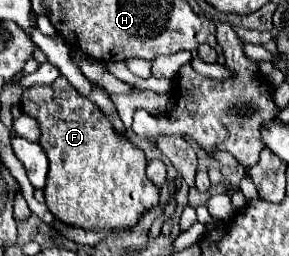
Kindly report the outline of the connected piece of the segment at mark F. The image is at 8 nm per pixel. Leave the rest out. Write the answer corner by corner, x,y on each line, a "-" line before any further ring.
65,77
55,79
49,87
37,85
23,91
21,109
41,125
39,145
49,157
49,177
43,191
55,219
89,231
117,233
133,229
145,211
157,207
159,189
145,175
143,151
117,135
109,119
69,87

